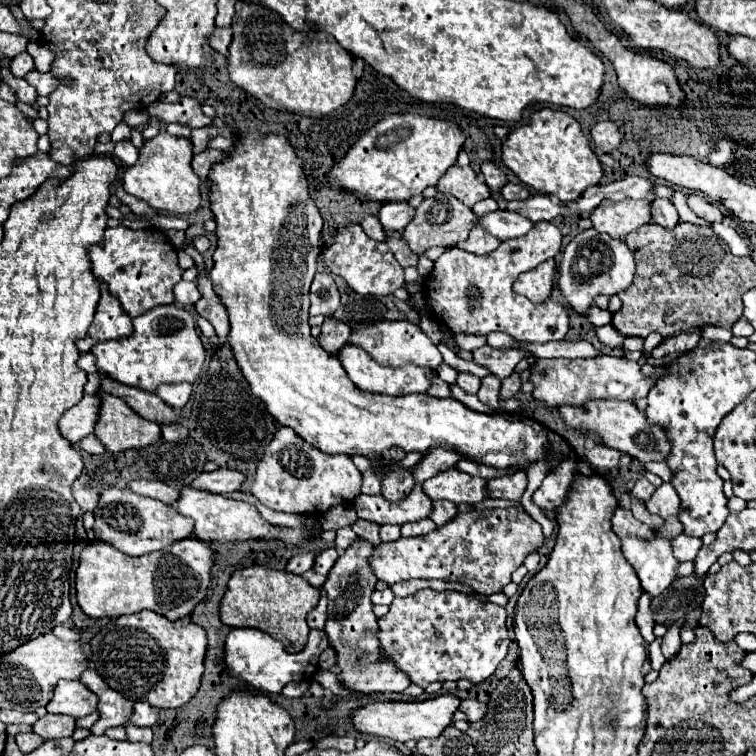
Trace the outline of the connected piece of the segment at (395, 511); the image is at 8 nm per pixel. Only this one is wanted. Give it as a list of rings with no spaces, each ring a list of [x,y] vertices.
[[[414,484],[412,492],[398,502],[388,502],[382,494],[374,494],[374,496],[358,496],[354,500],[354,508],[358,518],[368,520],[368,522],[378,522],[382,524],[406,524],[406,522],[414,522],[420,518],[426,518],[428,512],[432,510],[432,500],[428,500],[428,496],[422,490],[422,484]]]

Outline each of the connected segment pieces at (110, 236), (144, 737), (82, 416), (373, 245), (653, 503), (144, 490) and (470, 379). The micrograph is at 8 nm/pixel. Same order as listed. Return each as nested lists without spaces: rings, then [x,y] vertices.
[[[126,226],[108,228],[100,244],[88,248],[92,272],[98,280],[108,282],[110,292],[122,302],[122,308],[130,316],[140,316],[154,306],[172,304],[174,286],[182,280],[182,268],[178,266],[176,248],[168,242],[166,232],[158,228],[130,230]]]
[[[124,726],[126,728],[126,736],[130,742],[152,742],[152,730],[150,728],[138,728],[138,726]]]
[[[86,394],[74,408],[66,410],[64,416],[60,418],[60,432],[66,440],[72,444],[80,442],[84,436],[94,432],[94,426],[98,422],[102,398],[98,394]]]
[[[360,224],[346,226],[344,230],[338,232],[334,244],[324,250],[324,264],[332,274],[344,278],[346,284],[358,294],[388,296],[404,286],[404,270],[392,256],[390,248],[384,242],[368,240]]]
[[[662,484],[662,486],[656,488],[656,492],[650,496],[650,500],[646,502],[646,508],[648,508],[652,514],[658,514],[660,518],[678,516],[678,512],[680,512],[678,492],[674,490],[672,484]]]
[[[134,480],[130,484],[130,490],[136,492],[136,494],[142,494],[142,496],[150,496],[150,498],[156,498],[164,504],[170,504],[174,506],[180,498],[180,490],[172,488],[172,486],[166,486],[158,480]]]
[[[462,372],[462,374],[458,376],[458,386],[460,386],[464,392],[468,392],[468,394],[476,394],[478,388],[480,388],[480,378],[474,376],[474,374]]]

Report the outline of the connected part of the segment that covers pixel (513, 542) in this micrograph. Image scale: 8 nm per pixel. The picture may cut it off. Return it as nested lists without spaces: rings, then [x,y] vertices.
[[[492,508],[456,514],[454,520],[416,538],[398,538],[374,548],[372,570],[386,584],[408,578],[464,580],[476,594],[494,594],[510,582],[512,572],[542,544],[540,524],[524,510]]]

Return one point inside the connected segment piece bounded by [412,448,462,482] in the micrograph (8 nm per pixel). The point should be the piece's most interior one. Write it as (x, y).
(437, 460)

